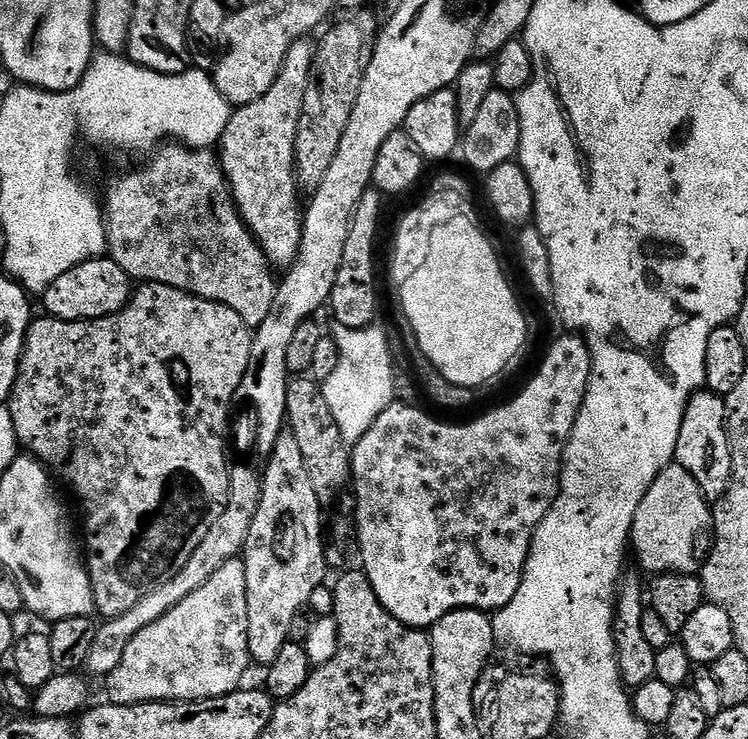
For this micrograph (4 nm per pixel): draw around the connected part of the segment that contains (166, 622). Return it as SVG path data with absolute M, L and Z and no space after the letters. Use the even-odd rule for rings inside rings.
M243 559L227 560L202 586L182 598L174 610L166 610L152 626L140 631L126 646L118 670L106 678L107 699L114 704L151 704L153 702L195 702L213 700L237 691L248 672L248 631L250 630L250 606L246 602L246 566Z

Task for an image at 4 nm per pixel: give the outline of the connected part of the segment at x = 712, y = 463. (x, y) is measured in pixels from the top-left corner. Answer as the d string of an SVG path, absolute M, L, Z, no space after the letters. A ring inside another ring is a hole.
M697 390L684 408L682 428L678 430L675 463L681 464L698 482L709 502L719 502L732 483L732 451L728 441L728 410L723 396L707 390Z

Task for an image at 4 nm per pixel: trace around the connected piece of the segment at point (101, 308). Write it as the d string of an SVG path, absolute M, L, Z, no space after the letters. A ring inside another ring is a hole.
M111 258L87 260L62 274L62 278L54 278L54 282L42 293L44 308L54 320L97 320L106 318L118 310L122 310L131 300L134 281L127 276Z

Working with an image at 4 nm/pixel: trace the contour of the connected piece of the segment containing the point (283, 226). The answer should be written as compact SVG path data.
M307 39L295 40L270 90L262 98L239 105L225 126L218 143L220 169L232 189L232 201L260 244L269 265L287 270L296 261L302 227L301 193L296 186L296 122L304 101L304 81L312 65L313 49Z

